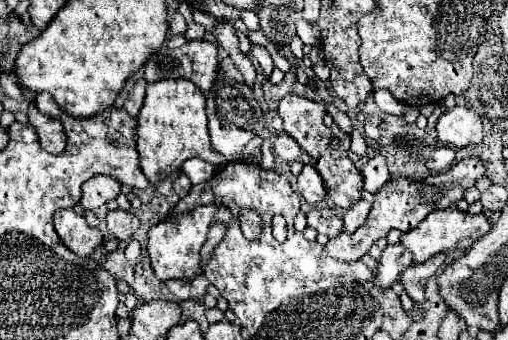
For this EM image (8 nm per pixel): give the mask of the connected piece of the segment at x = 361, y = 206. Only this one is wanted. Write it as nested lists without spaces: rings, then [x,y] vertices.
[[[361,199],[361,201],[357,201],[357,203],[353,203],[345,213],[343,213],[343,231],[345,233],[353,233],[355,229],[361,227],[363,223],[365,223],[365,219],[367,219],[367,215],[371,210],[371,204],[367,203],[365,199]]]

